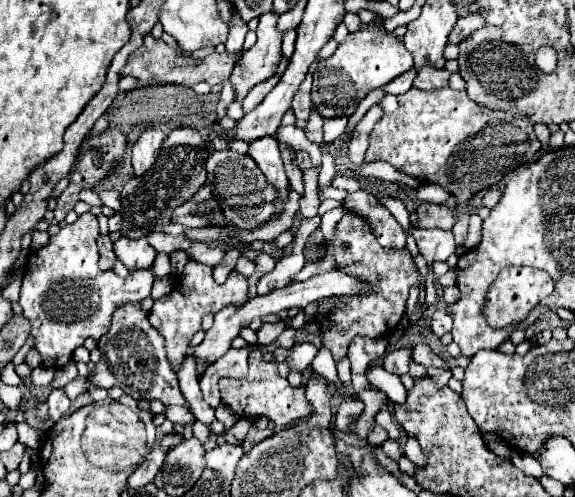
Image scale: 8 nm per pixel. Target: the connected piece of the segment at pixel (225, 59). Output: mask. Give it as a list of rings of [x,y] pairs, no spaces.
[[[145,39],[143,45],[129,57],[125,69],[121,71],[121,75],[133,75],[143,83],[175,83],[175,85],[183,85],[183,87],[191,87],[199,81],[207,81],[209,85],[217,85],[225,79],[229,79],[237,59],[241,57],[241,53],[237,55],[229,55],[229,53],[211,53],[205,59],[193,59],[191,55],[183,53],[181,49],[173,49],[167,43],[163,43],[161,39]]]

